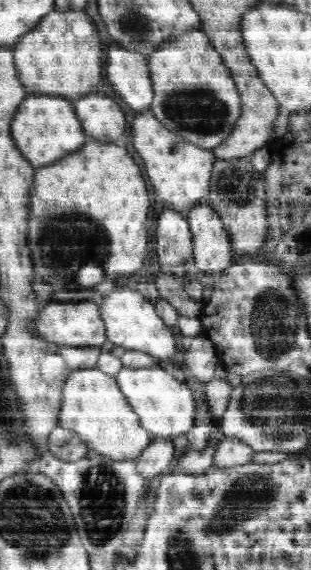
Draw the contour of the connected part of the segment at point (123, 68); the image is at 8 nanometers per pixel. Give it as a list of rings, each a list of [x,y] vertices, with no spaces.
[[[111,43],[107,51],[107,78],[131,110],[150,110],[154,97],[147,56]]]

